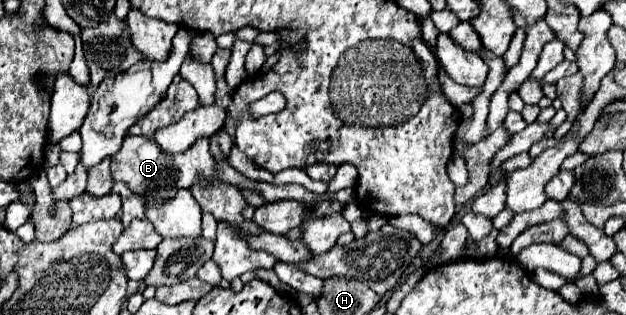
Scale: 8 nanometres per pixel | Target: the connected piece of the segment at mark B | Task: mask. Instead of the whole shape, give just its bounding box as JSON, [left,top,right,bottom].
[111,135,215,205]

